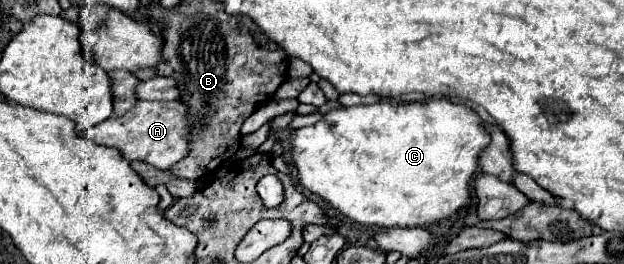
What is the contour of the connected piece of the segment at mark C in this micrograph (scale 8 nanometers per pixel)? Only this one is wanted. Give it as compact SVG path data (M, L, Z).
M434 98L425 102L409 102L409 103L372 103L372 105L356 105L356 107L338 107L338 109L330 109L318 123L296 129L290 137L292 149L292 163L298 171L298 181L302 187L306 187L308 191L320 195L324 201L328 201L334 209L338 209L342 215L350 217L352 221L358 223L366 223L366 225L378 225L378 227L424 227L424 225L432 225L438 221L444 221L452 215L456 215L460 209L470 205L470 181L476 173L478 167L478 155L480 151L486 147L486 141L490 141L488 133L482 129L480 125L480 117L464 107L464 105L456 105L450 103L446 99Z

